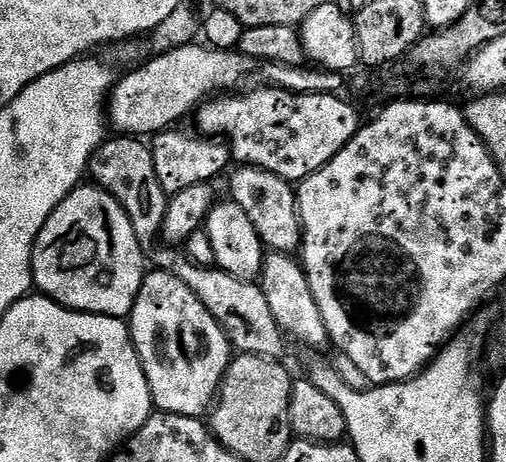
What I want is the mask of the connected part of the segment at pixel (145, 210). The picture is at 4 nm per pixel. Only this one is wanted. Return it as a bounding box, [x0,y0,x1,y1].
[88,136,169,252]

